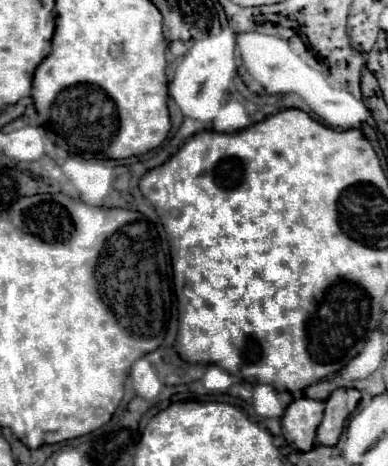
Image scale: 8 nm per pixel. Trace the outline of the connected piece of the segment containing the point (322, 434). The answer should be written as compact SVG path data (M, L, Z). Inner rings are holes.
M338 387L326 399L324 419L318 429L318 443L322 443L322 445L336 445L338 443L340 433L346 425L346 419L356 409L358 401L360 401L360 391L346 389L346 387Z

